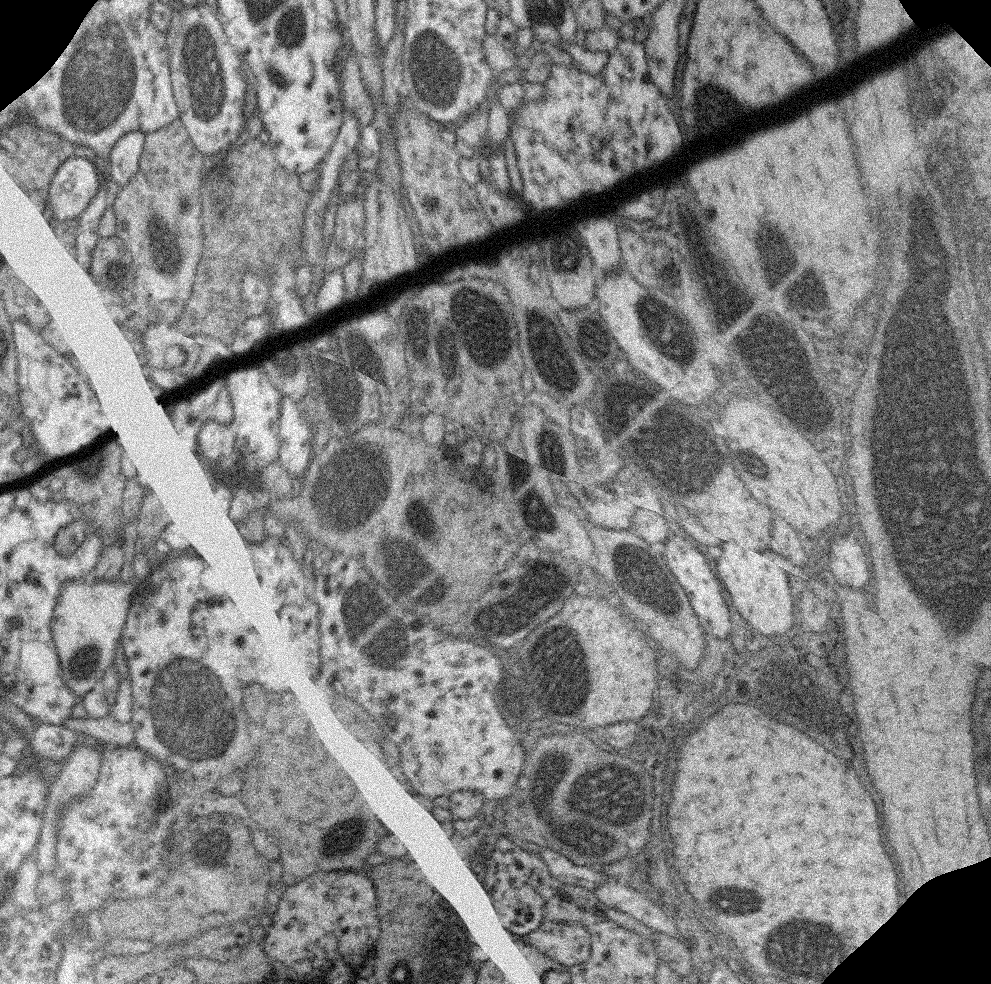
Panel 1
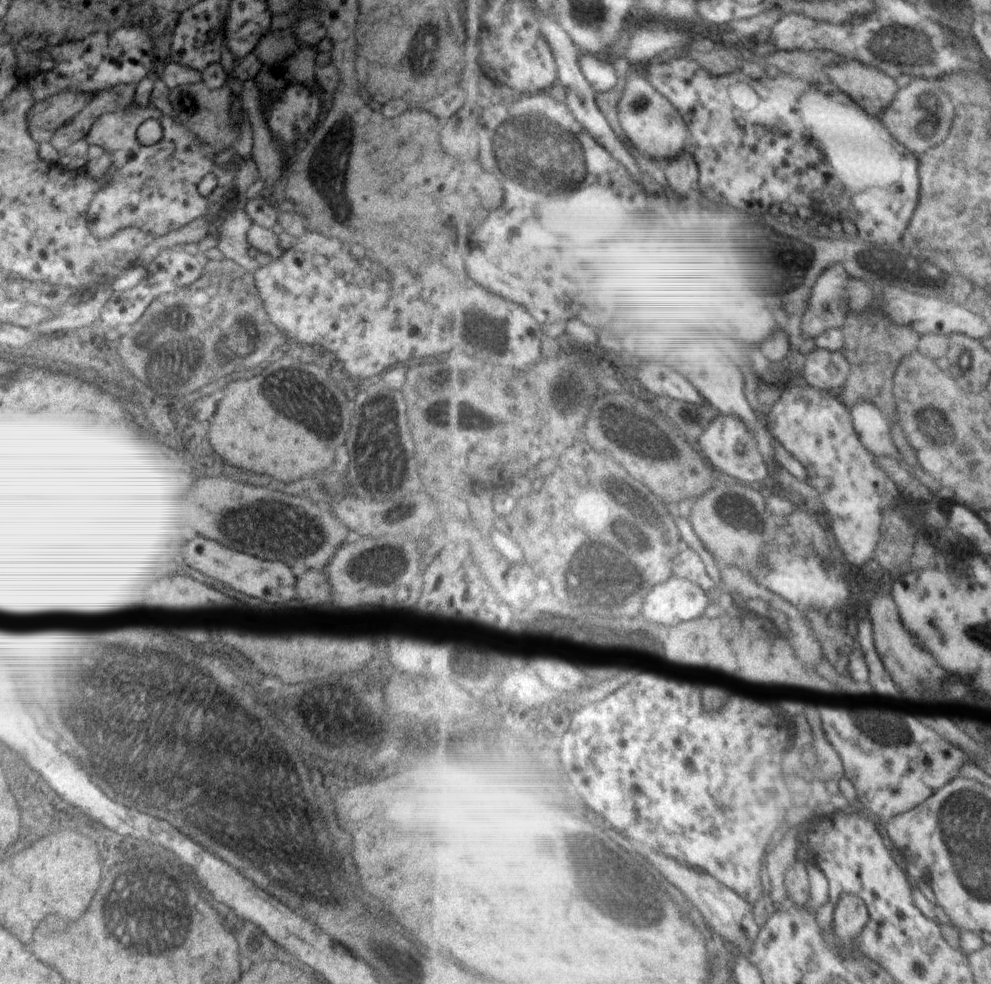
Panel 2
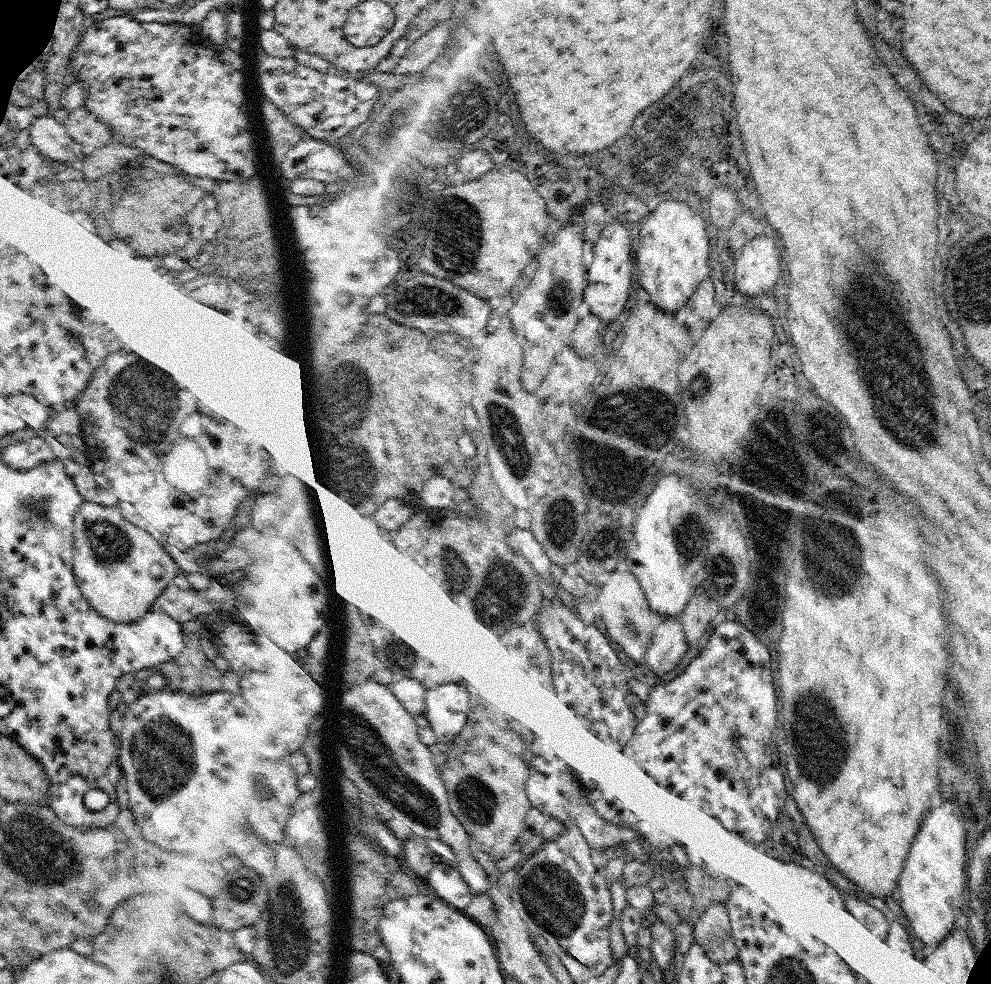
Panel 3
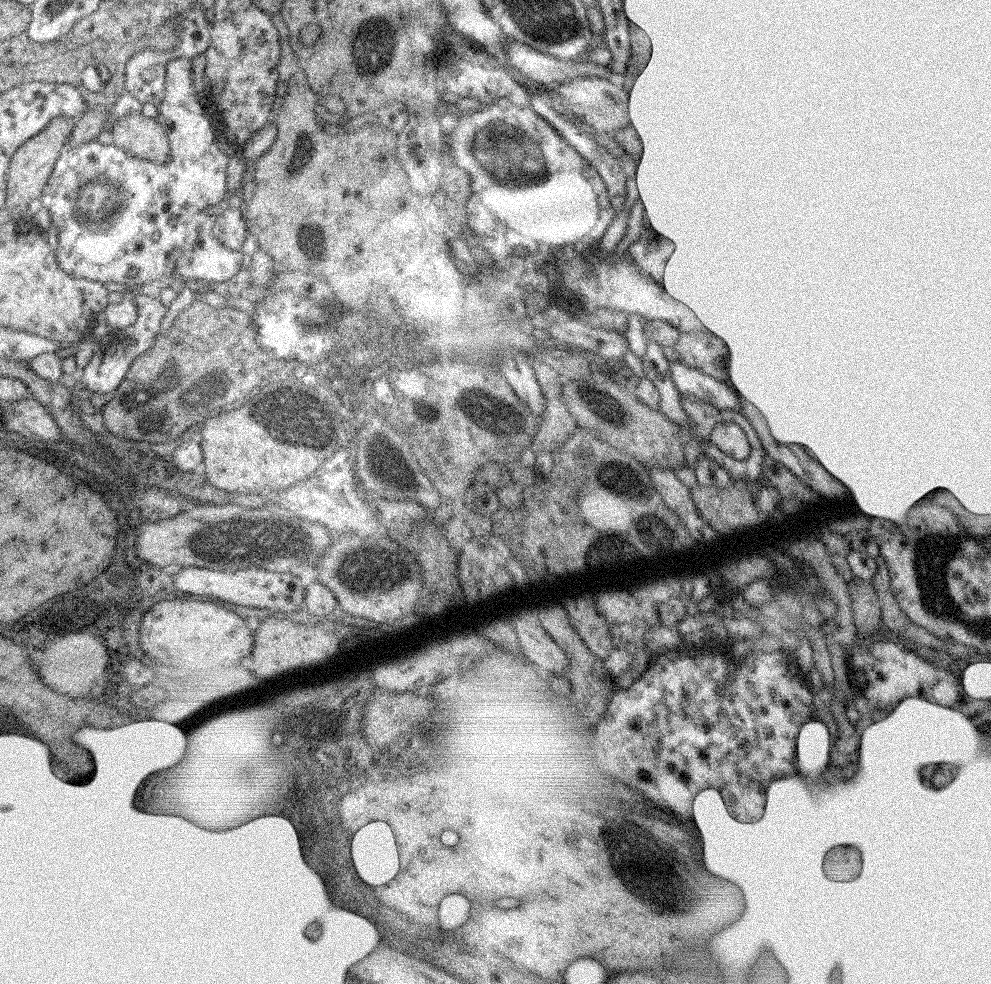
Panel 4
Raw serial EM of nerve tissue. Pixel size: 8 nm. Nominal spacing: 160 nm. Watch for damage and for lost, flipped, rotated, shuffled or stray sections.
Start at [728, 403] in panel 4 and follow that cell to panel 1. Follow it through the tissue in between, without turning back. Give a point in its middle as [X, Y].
[294, 441]

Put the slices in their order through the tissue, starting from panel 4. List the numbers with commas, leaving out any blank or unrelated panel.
4, 2, 1, 3

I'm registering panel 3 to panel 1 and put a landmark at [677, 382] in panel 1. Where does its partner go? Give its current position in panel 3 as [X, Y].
[677, 466]

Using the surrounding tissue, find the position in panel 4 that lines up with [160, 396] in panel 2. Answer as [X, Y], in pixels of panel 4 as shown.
[156, 442]

